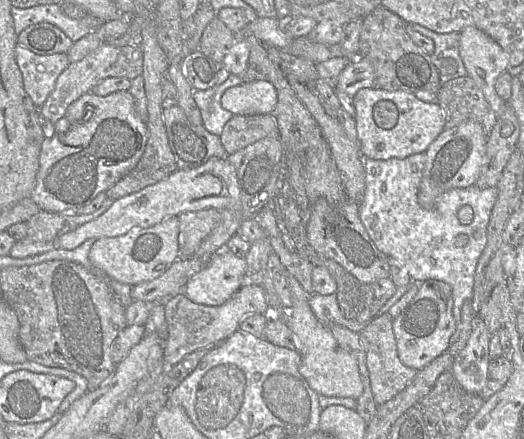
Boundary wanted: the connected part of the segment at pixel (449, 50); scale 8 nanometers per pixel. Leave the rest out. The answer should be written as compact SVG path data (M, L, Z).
M411 23L411 25L416 32L434 42L435 50L430 55L430 59L439 70L442 85L449 80L467 75L459 52L459 32L442 34L417 23Z

